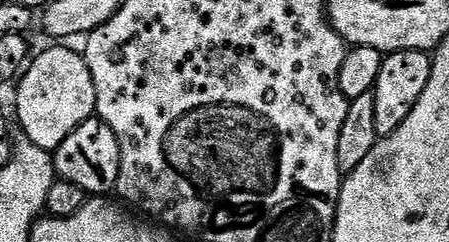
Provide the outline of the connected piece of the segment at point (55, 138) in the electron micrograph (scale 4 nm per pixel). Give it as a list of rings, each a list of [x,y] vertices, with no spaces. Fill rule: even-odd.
[[[45,49],[41,54],[34,56],[28,62],[27,68],[22,72],[16,82],[17,88],[17,121],[21,124],[24,140],[35,143],[35,147],[55,151],[88,117],[97,112],[97,96],[95,83],[91,79],[91,71],[87,67],[84,56],[73,49]]]

